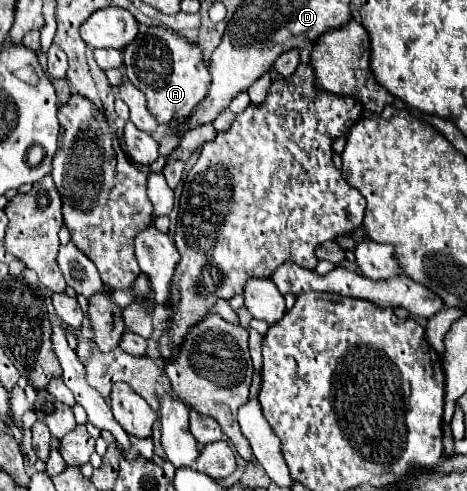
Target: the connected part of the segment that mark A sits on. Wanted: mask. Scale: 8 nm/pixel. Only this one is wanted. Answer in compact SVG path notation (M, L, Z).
M140 25L138 39L124 49L124 67L126 77L146 95L150 113L162 125L170 125L172 121L180 123L188 117L210 87L210 73L204 65L202 51L184 37L162 27Z

